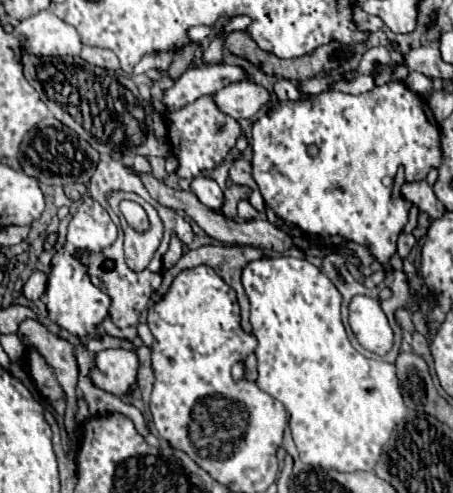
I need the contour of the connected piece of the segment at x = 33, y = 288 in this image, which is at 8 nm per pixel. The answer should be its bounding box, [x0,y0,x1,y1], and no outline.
[22,271,46,301]

